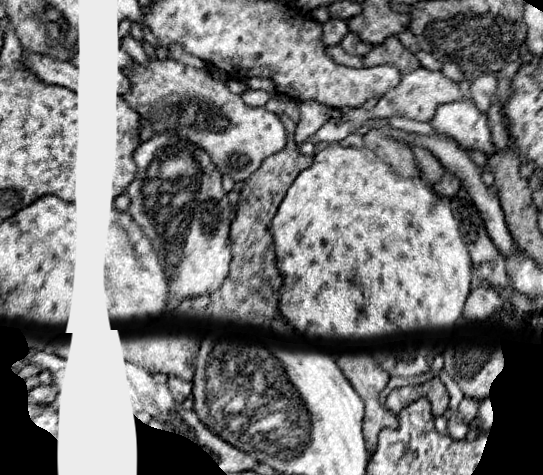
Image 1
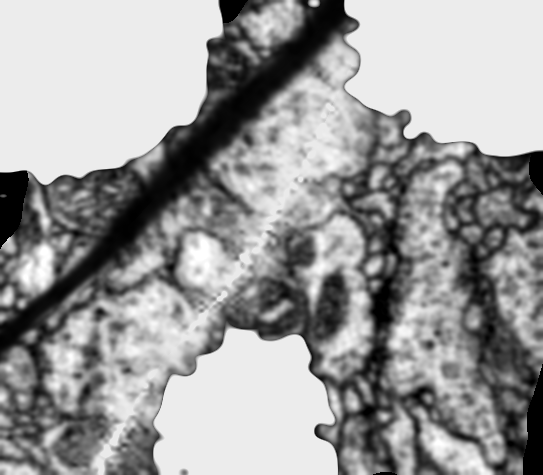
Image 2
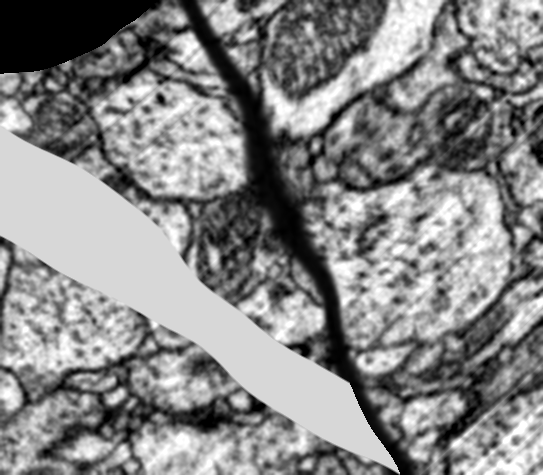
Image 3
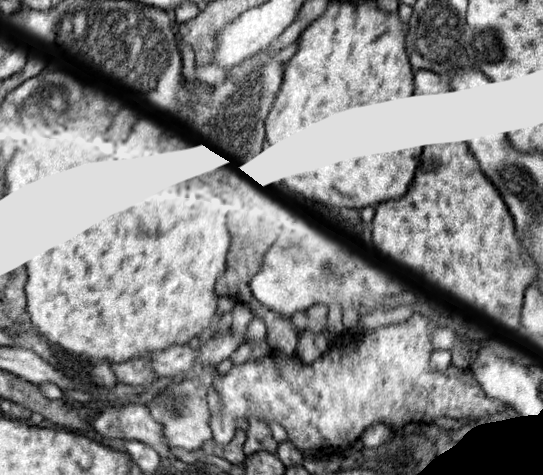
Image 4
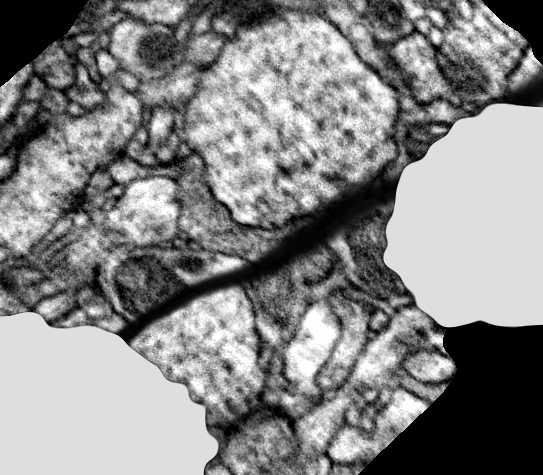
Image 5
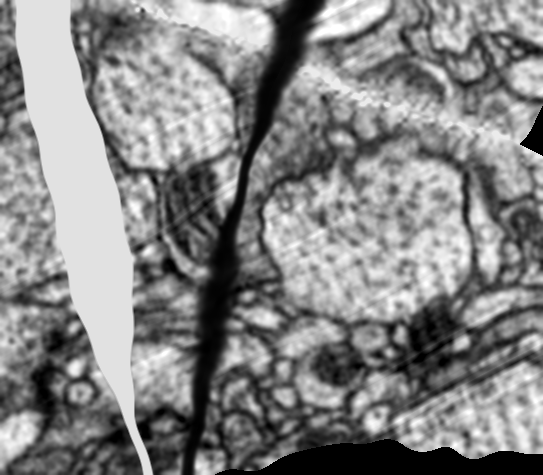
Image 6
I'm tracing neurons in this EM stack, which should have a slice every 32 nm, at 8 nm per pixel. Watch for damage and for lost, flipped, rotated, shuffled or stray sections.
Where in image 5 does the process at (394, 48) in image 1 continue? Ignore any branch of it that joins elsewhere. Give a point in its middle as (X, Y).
(85, 55)

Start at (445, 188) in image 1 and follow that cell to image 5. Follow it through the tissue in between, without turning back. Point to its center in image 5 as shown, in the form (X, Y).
(223, 23)

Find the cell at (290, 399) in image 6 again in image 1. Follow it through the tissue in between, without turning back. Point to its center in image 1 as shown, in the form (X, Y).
(205, 6)

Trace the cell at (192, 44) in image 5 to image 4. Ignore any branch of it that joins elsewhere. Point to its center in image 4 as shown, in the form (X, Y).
(135, 372)

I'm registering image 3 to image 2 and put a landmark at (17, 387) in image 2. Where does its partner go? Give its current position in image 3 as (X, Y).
(98, 61)

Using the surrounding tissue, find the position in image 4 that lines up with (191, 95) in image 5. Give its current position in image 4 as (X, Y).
(178, 347)

